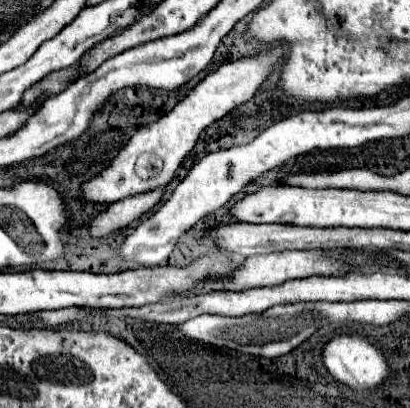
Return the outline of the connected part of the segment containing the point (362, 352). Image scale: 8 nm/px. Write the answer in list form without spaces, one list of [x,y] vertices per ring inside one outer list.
[[[338,336],[338,338],[334,338],[332,342],[328,342],[324,346],[322,360],[324,360],[324,366],[328,368],[328,372],[338,382],[342,382],[354,390],[374,390],[384,382],[384,378],[390,372],[384,354],[362,336]]]

